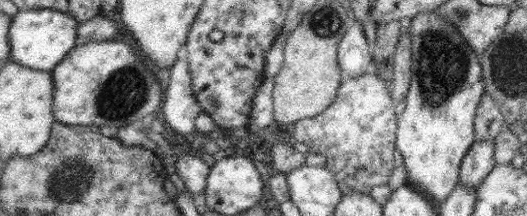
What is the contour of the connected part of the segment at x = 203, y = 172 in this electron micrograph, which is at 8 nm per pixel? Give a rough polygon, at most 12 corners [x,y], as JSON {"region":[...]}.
{"region":[[177,152],[175,163],[188,192],[205,193],[211,165]]}

